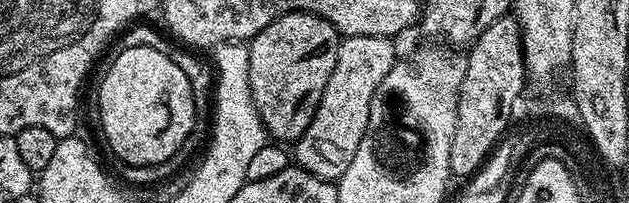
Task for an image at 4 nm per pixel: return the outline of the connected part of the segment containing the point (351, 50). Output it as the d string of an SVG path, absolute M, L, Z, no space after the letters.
M345 37L339 42L336 69L332 69L332 77L328 77L328 85L320 97L320 105L308 129L304 129L302 136L293 144L292 159L297 166L321 179L337 181L342 178L344 169L352 165L352 157L356 157L356 149L368 129L368 113L372 105L372 97L380 81L384 81L384 77L388 77L388 73L394 68L396 62L394 45L396 45L394 39L384 37Z

